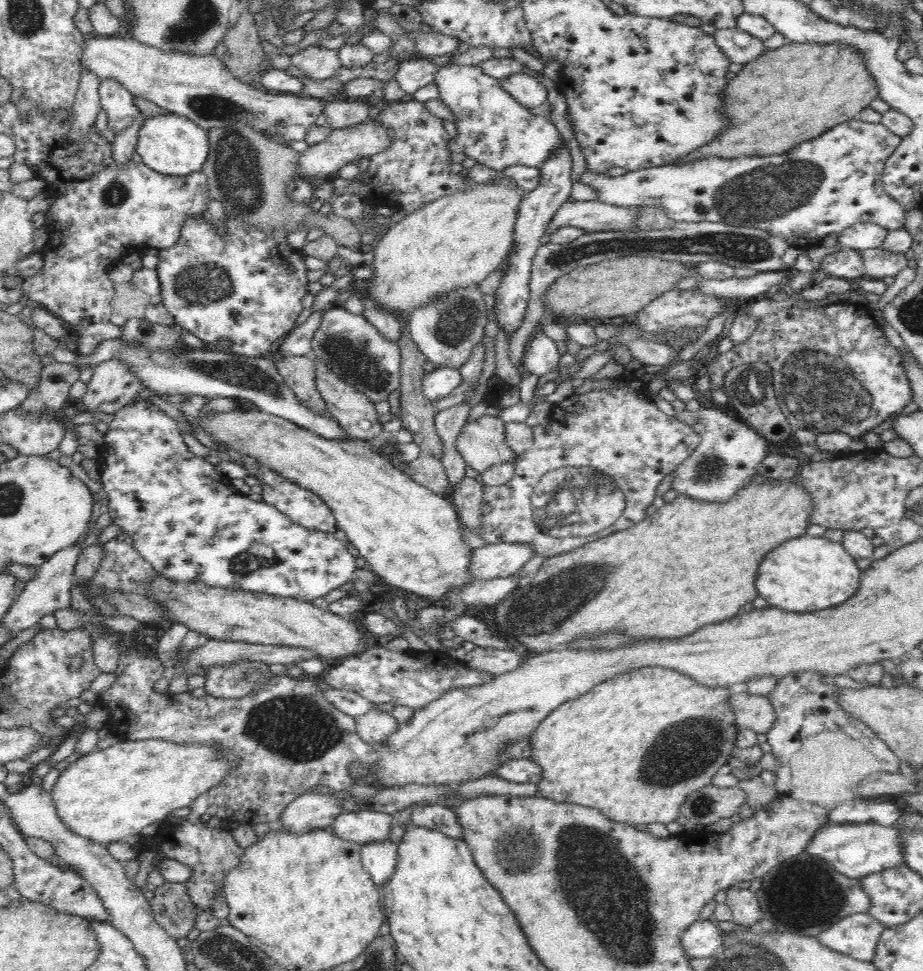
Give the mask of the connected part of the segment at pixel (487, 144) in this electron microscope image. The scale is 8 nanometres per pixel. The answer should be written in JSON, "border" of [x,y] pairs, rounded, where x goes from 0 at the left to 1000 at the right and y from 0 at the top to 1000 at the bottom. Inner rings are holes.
{"border":[[[481,67],[472,73],[476,101],[493,119],[495,139],[489,141],[486,156],[505,159],[529,173],[543,176],[557,170],[584,172],[611,146],[590,117],[575,117],[548,95],[543,83],[533,80],[516,67]]]}

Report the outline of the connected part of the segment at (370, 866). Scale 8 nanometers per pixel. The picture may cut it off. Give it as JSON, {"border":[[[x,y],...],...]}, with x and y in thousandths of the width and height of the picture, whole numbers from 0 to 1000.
{"border":[[[407,865],[399,869],[390,869],[392,874],[392,891],[394,896],[403,901],[403,907],[408,912],[418,912],[425,900],[429,898],[431,886],[431,870],[418,865]]]}

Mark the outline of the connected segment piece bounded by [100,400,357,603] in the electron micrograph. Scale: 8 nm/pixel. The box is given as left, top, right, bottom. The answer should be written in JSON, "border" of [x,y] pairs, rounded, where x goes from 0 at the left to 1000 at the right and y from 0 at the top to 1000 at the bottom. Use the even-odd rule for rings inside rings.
{"border":[[[160,412],[147,413],[131,420],[117,440],[115,448],[115,459],[119,461],[119,468],[126,472],[115,474],[115,482],[111,484],[111,501],[117,511],[117,528],[121,533],[121,540],[129,542],[137,550],[145,555],[145,563],[158,576],[170,590],[173,590],[186,598],[212,598],[228,605],[262,607],[271,610],[287,610],[291,613],[316,615],[329,620],[338,620],[340,616],[349,616],[355,610],[368,606],[377,597],[385,596],[386,574],[381,573],[375,565],[375,561],[358,548],[336,546],[316,538],[307,527],[299,522],[284,516],[275,516],[268,510],[257,509],[251,494],[236,489],[232,478],[224,476],[221,471],[210,469],[199,455],[199,451],[191,438],[192,434],[176,423],[169,416]]]}

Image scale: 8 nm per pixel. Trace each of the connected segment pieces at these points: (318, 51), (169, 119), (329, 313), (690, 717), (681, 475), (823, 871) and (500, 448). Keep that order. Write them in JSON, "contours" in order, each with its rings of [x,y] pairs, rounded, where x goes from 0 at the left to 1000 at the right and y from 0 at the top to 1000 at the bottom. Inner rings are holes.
{"contours":[[[[341,44],[314,58],[315,68],[322,74],[340,82],[361,79],[371,68],[366,53]]],[[[176,117],[158,120],[150,134],[150,148],[146,154],[154,162],[154,167],[165,175],[179,180],[202,181],[219,175],[225,165],[228,145],[225,135],[217,132],[200,119]]],[[[366,313],[356,319],[349,320],[349,331],[338,350],[341,369],[373,393],[395,406],[405,416],[419,412],[420,408],[433,399],[434,358],[432,354],[417,348],[401,332],[398,332],[392,323],[382,323]]],[[[698,686],[685,692],[672,693],[672,696],[665,696],[652,704],[646,704],[645,709],[631,715],[624,721],[615,721],[609,727],[605,727],[594,738],[586,742],[581,753],[574,758],[576,766],[576,781],[587,792],[587,803],[583,805],[583,820],[600,824],[601,826],[611,826],[615,828],[628,828],[633,831],[646,832],[654,838],[660,844],[676,848],[680,850],[706,849],[715,847],[723,850],[725,847],[732,846],[738,840],[739,828],[743,825],[743,820],[752,814],[758,814],[771,805],[771,801],[783,794],[787,785],[791,779],[800,773],[798,759],[801,750],[798,750],[797,737],[790,720],[796,710],[794,709],[775,709],[774,706],[762,706],[755,704],[748,696],[728,688],[718,688],[717,686]],[[735,744],[745,744],[741,750],[722,750]]],[[[765,419],[756,423],[740,421],[732,424],[731,429],[736,434],[748,438],[758,448],[758,457],[739,476],[738,480],[732,484],[732,490],[730,490],[727,496],[727,503],[732,505],[735,509],[741,509],[754,515],[784,517],[791,515],[806,499],[814,497],[818,487],[823,488],[824,476],[831,469],[832,455],[808,436],[797,434],[782,422]]],[[[873,878],[844,888],[828,902],[820,918],[829,946],[841,953],[844,960],[885,965],[891,958],[908,952],[917,943],[936,941],[943,935],[943,924],[932,911],[932,905],[919,904],[895,887]],[[865,892],[865,894],[854,894]]],[[[530,426],[506,434],[496,449],[494,462],[519,490],[529,482],[560,470],[548,455],[547,435]]]]}

